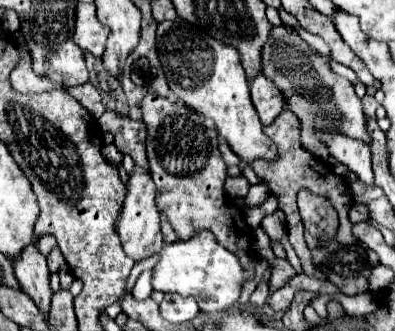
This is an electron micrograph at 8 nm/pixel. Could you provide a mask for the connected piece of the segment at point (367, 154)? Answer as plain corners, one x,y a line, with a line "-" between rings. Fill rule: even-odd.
323,133
321,139
327,143
329,153
343,165
347,165
365,185
373,183
373,171
371,171
371,151
369,145
357,139
349,139
343,135
331,135

